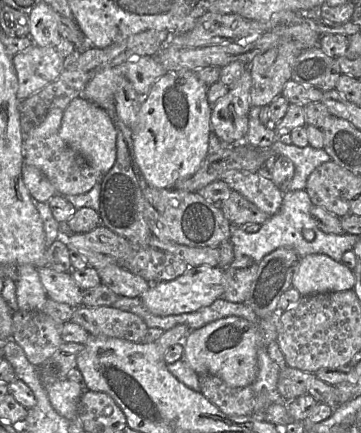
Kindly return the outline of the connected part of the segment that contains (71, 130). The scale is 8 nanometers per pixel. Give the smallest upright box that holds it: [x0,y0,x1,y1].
[58,98,116,173]

